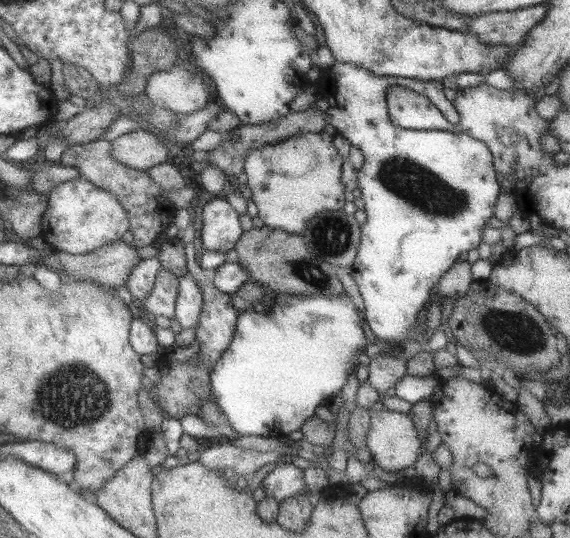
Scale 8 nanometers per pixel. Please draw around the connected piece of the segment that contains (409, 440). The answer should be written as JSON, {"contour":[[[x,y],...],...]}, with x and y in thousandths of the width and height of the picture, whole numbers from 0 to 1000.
{"contour":[[[667,743],[646,760],[647,796],[642,805],[642,827],[656,862],[668,866],[679,879],[693,879],[711,868],[725,866],[740,842],[740,825],[732,814],[718,771],[675,758]]]}

